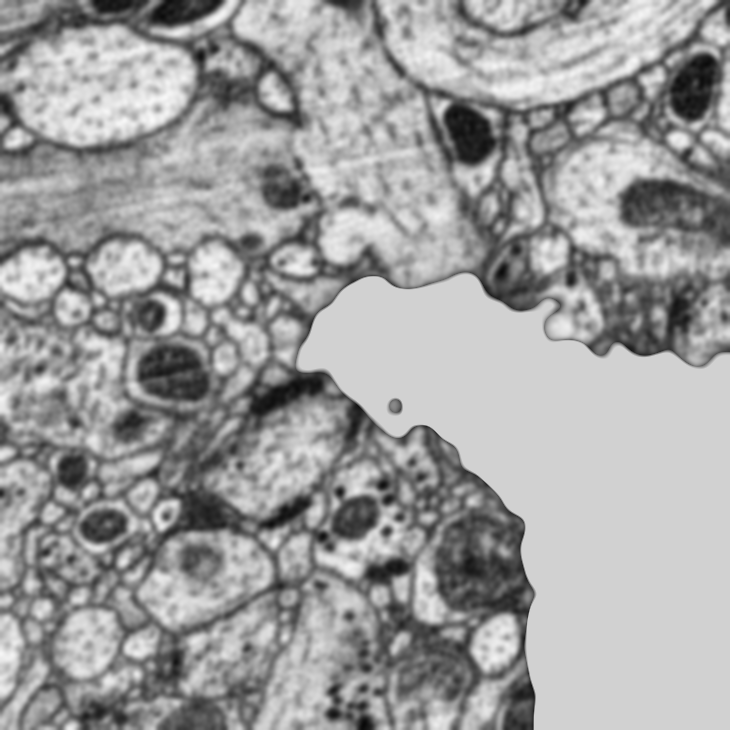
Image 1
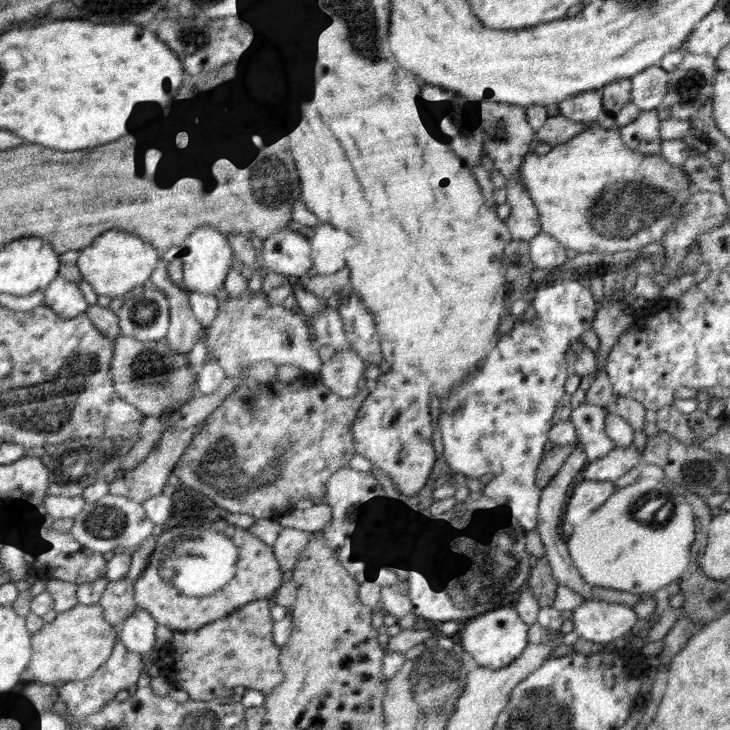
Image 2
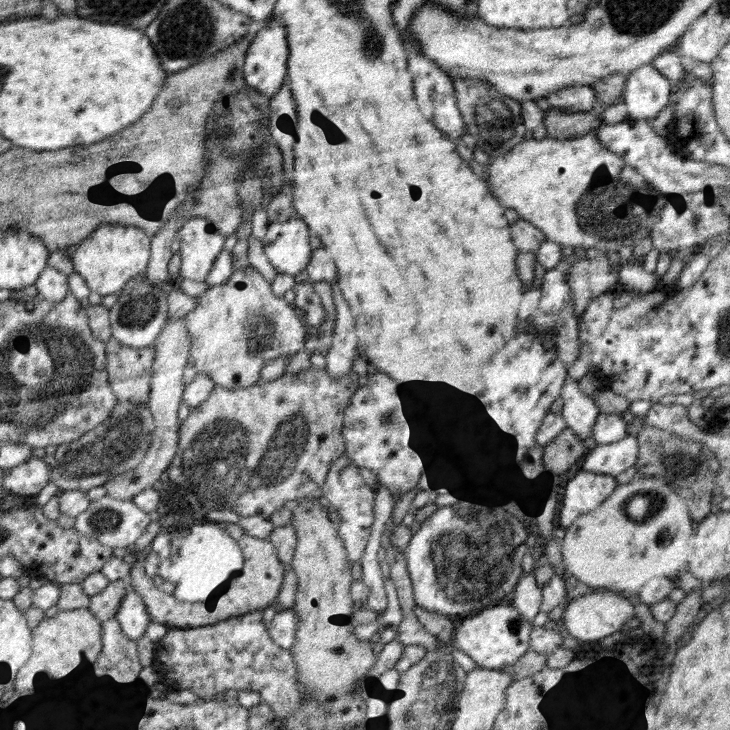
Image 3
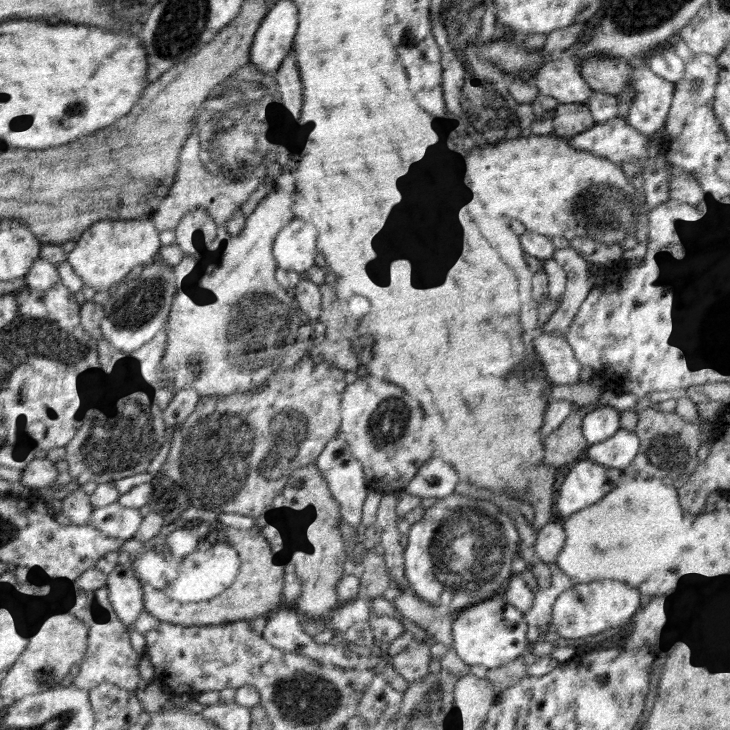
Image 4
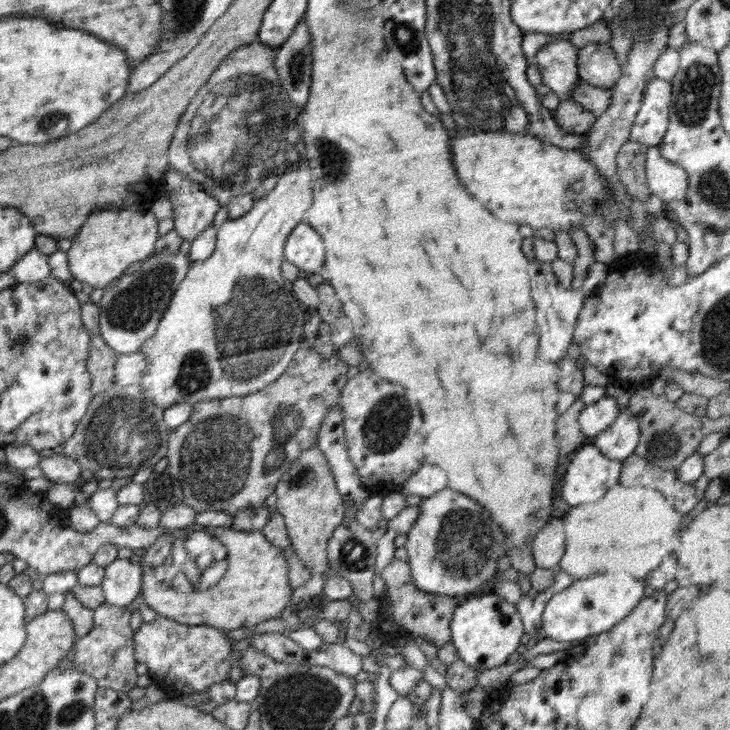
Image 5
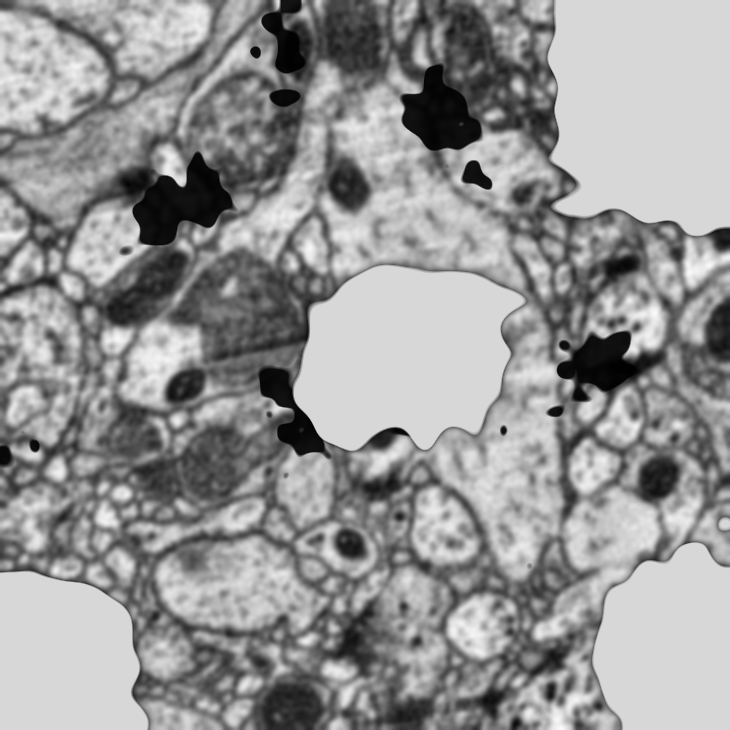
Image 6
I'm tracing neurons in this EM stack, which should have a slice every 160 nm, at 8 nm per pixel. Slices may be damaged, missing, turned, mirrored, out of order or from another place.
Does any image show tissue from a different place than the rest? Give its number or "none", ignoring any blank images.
none

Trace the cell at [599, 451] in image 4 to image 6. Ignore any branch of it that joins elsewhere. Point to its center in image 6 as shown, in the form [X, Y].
[623, 424]

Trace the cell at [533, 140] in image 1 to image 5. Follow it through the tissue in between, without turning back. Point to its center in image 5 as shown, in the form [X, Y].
[572, 118]

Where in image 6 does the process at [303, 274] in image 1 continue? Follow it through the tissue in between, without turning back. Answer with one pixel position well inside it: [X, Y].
[310, 241]

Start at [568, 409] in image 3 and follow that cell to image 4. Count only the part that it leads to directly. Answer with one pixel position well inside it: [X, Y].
[561, 367]

